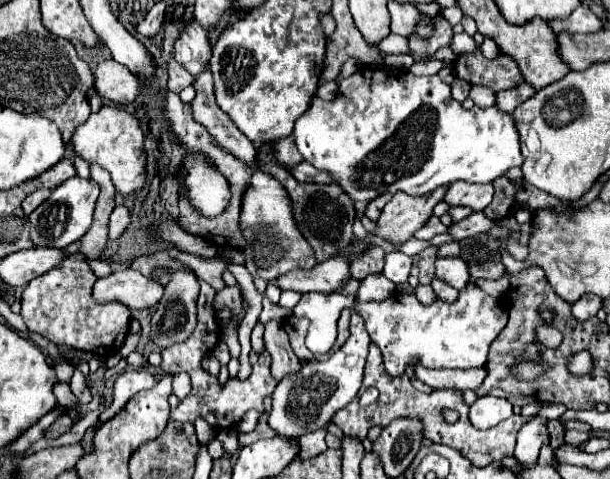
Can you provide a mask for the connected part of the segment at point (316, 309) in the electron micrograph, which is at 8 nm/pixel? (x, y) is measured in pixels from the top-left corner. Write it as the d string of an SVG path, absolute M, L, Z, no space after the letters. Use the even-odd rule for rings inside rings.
M303 293L301 301L293 307L293 315L295 317L307 317L311 321L309 331L307 331L307 347L315 357L328 353L333 347L337 338L337 321L341 314L343 307L353 307L355 301L353 297L345 297L341 293Z

